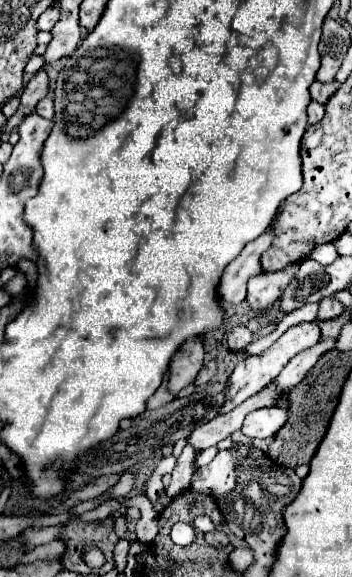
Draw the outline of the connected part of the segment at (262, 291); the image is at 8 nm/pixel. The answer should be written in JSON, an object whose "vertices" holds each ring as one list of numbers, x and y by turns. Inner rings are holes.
{"vertices":[[289,265,289,269,273,271,273,273,261,273,247,281,247,303,263,313,267,307,275,305,283,293,283,289,289,285,289,281,295,277,299,265]]}

